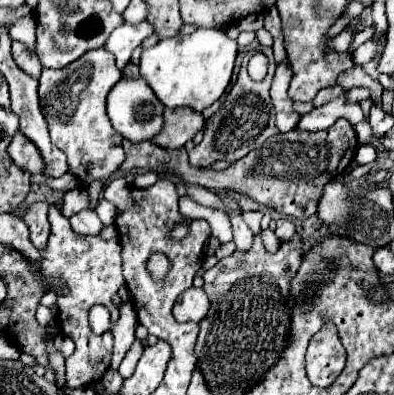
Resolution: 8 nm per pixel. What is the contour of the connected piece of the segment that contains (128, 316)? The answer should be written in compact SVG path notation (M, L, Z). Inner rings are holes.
M125 302L121 306L121 318L113 326L113 336L115 336L115 348L113 348L113 360L111 360L113 370L119 368L123 356L135 342L135 326L137 326L135 320L137 320L137 314L135 314L133 304Z

